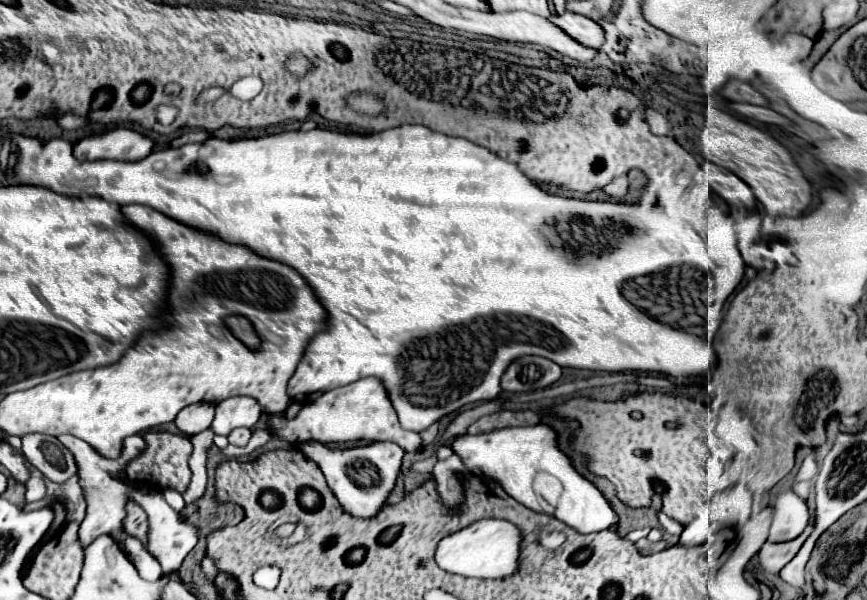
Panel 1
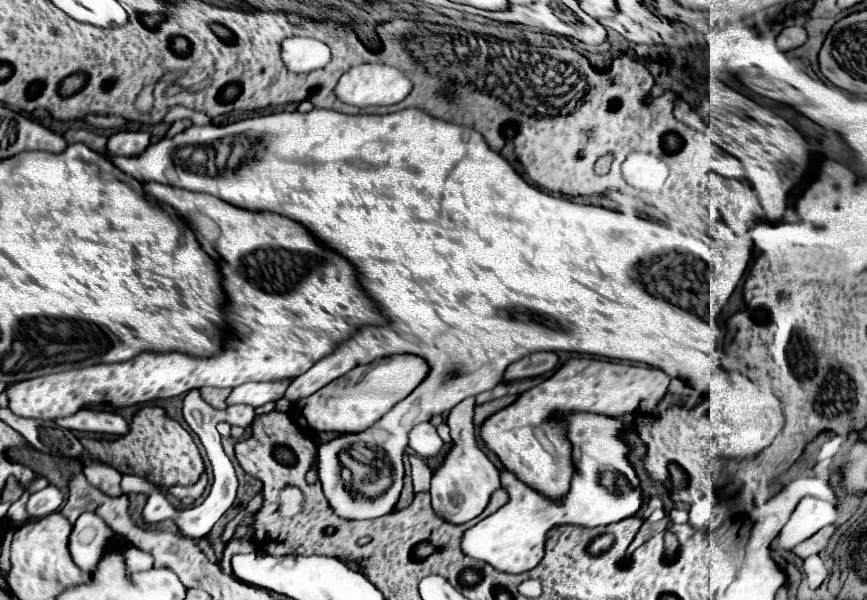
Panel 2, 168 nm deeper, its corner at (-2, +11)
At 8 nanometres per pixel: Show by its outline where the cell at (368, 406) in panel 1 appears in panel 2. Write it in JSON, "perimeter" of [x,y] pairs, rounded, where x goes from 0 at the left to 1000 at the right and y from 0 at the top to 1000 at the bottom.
{"perimeter":[[[452,592],[434,598],[427,608],[415,608],[408,618],[385,632],[351,668],[339,672],[337,695],[348,695],[353,712],[360,718],[415,722],[438,702],[459,668],[464,668],[491,628],[491,618],[491,602],[480,592]]]}

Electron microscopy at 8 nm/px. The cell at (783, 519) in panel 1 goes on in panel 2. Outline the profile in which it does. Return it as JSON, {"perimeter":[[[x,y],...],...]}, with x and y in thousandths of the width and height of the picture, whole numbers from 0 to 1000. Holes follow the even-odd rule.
{"perimeter":[[[927,828],[925,838],[920,838],[918,848],[913,852],[904,882],[900,885],[897,905],[902,915],[911,918],[916,908],[925,905],[934,892],[939,892],[943,882],[960,875],[964,862],[967,855],[960,838],[941,832],[941,828]],[[950,865],[957,865],[957,868],[950,868]]]}

